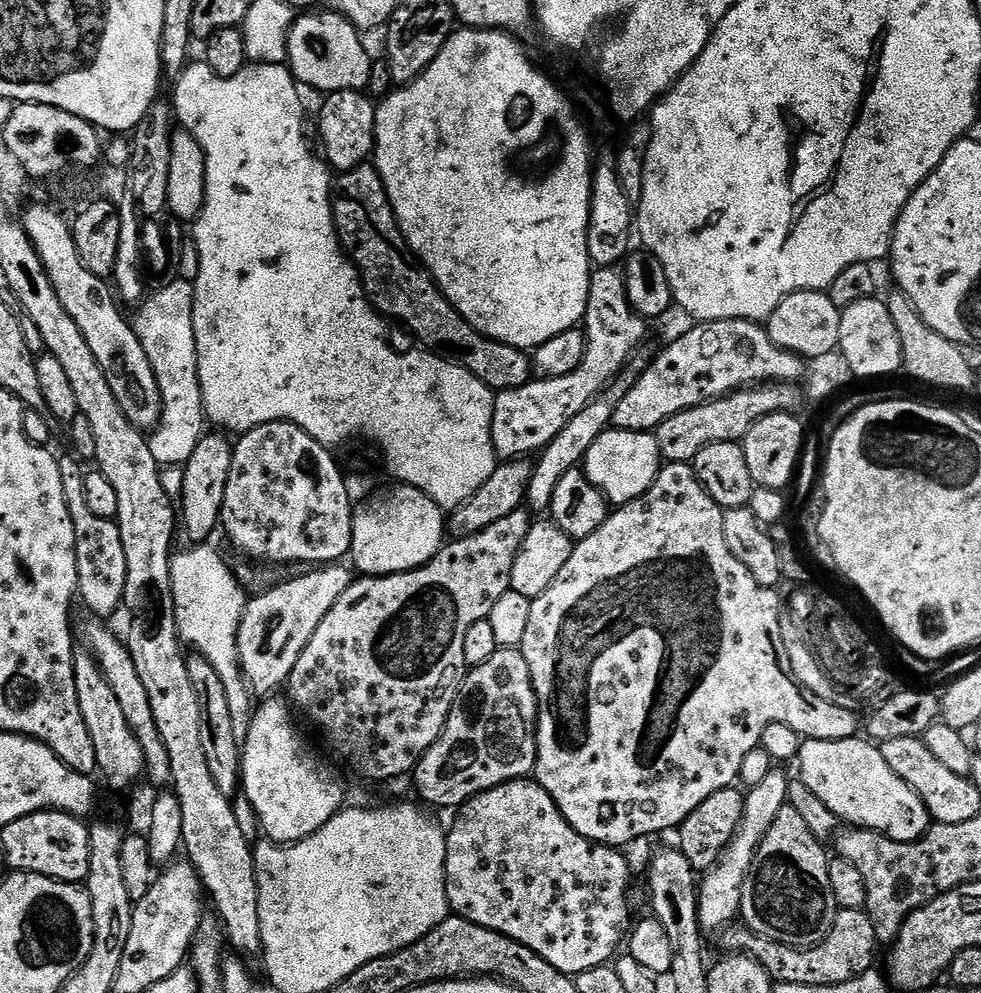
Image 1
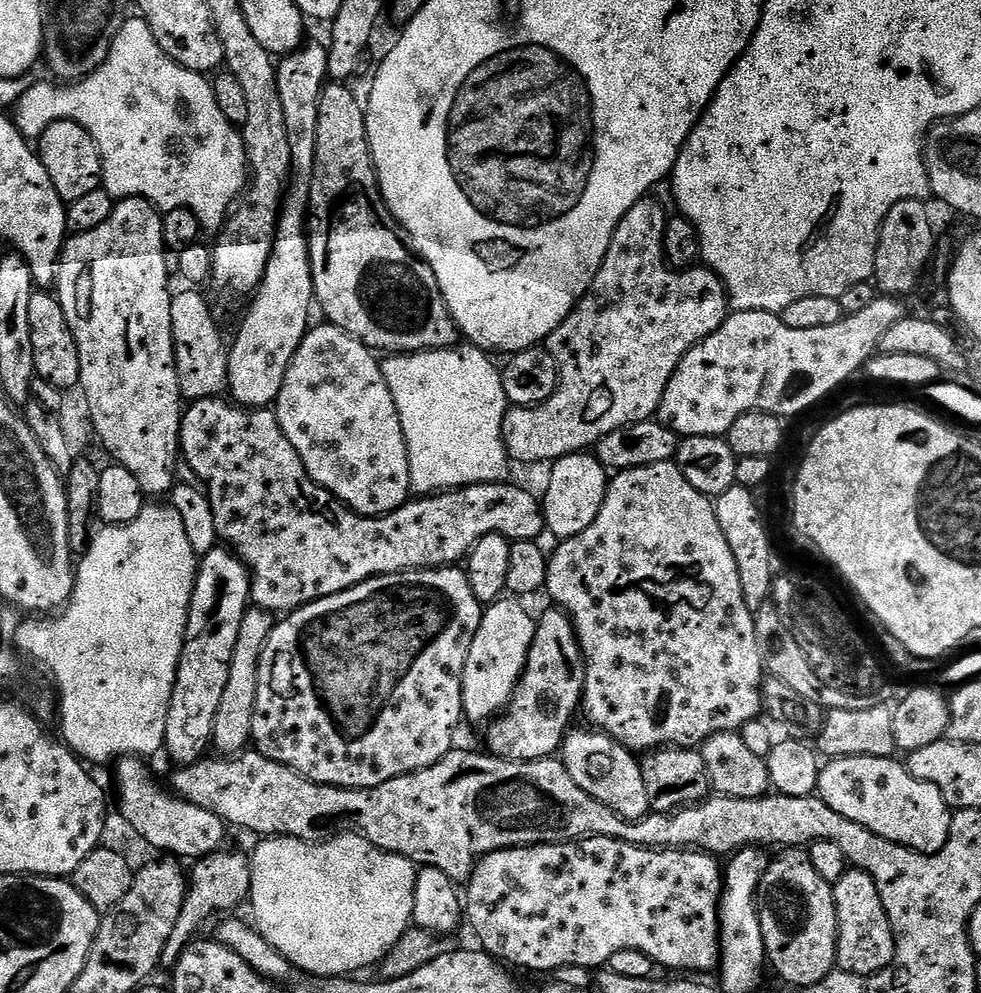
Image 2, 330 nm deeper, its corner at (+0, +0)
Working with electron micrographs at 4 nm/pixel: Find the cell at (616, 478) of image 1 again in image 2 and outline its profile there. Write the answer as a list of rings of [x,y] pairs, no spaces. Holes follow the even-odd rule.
[[[587,451],[563,456],[555,461],[551,468],[548,489],[545,490],[544,496],[542,495],[544,522],[547,531],[553,532],[557,541],[568,540],[582,534],[582,530],[586,530],[586,526],[590,526],[594,518],[598,518],[598,510],[602,510],[602,502],[608,493],[610,472],[595,455]]]

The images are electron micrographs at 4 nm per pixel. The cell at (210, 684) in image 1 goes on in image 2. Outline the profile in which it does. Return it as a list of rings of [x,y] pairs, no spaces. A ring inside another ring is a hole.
[[[221,850],[209,856],[202,856],[191,865],[188,897],[184,899],[184,909],[178,918],[178,926],[174,926],[174,934],[170,934],[170,942],[166,942],[166,950],[160,959],[165,969],[176,967],[180,955],[193,943],[197,935],[195,932],[203,926],[204,920],[210,919],[215,912],[231,913],[228,912],[231,908],[236,908],[243,900],[245,903],[249,899],[252,891],[252,861],[245,853],[243,856],[240,852],[228,851]]]

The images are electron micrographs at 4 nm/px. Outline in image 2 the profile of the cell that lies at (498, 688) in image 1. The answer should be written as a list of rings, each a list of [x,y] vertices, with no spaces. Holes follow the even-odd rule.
[[[556,606],[549,609],[549,612],[538,616],[534,642],[530,646],[530,654],[526,658],[526,666],[514,690],[512,701],[501,715],[487,725],[487,751],[493,756],[501,756],[503,760],[547,760],[555,757],[561,751],[564,738],[573,723],[572,711],[575,708],[577,711],[584,699],[584,655],[576,636],[576,628],[567,612]]]

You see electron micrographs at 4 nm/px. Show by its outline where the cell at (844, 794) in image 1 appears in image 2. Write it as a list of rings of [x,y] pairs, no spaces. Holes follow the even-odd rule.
[[[837,756],[829,759],[827,763],[825,763],[820,769],[818,795],[821,800],[826,802],[826,806],[830,806],[830,810],[838,810],[838,814],[842,814],[842,818],[850,818],[850,822],[858,822],[858,826],[866,826],[866,830],[870,830],[874,834],[878,834],[890,842],[901,844],[903,848],[913,848],[915,852],[931,854],[938,850],[942,850],[942,846],[946,846],[948,835],[952,829],[954,812],[953,809],[949,808],[946,798],[942,798],[942,790],[938,790],[938,786],[914,778],[914,774],[910,774],[903,763],[892,764],[896,762],[894,762],[893,757],[890,756]]]

